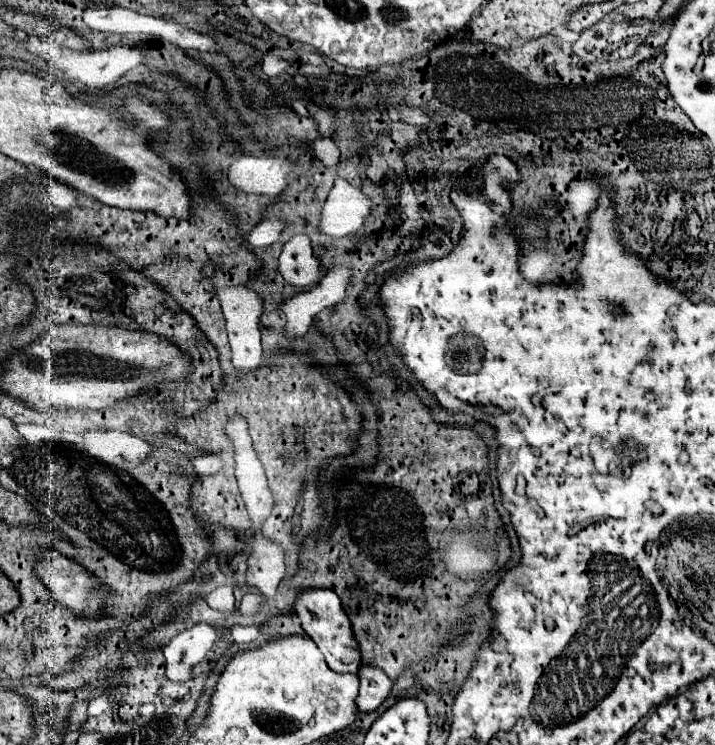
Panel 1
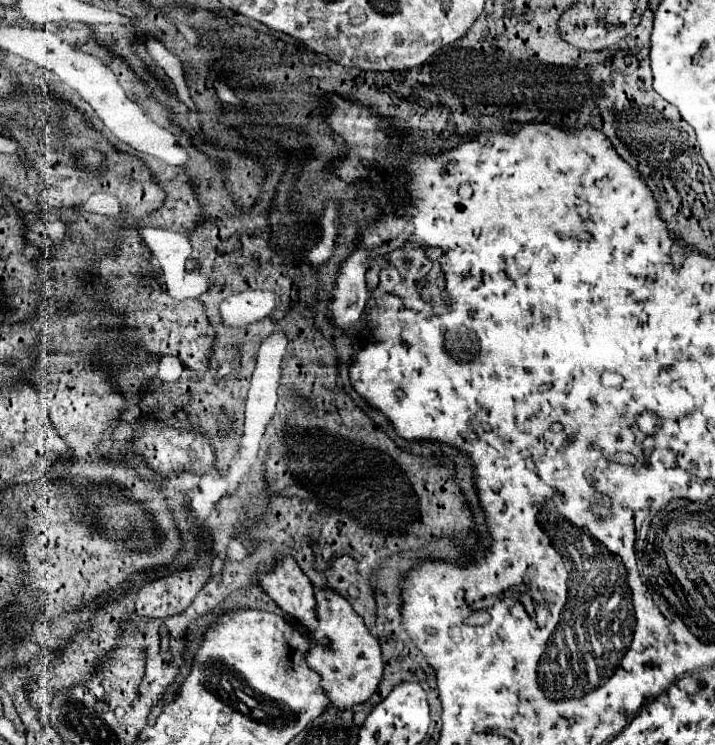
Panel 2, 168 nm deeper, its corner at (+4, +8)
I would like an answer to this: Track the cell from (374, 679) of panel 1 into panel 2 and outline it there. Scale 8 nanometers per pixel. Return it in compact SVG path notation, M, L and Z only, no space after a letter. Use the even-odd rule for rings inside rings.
M317 589L317 615L321 619L321 631L325 631L331 645L321 647L311 637L311 649L307 659L309 667L321 673L323 685L325 689L329 689L333 707L351 709L353 705L365 703L377 691L383 679L383 659L381 659L379 641L367 631L363 619L339 593Z

